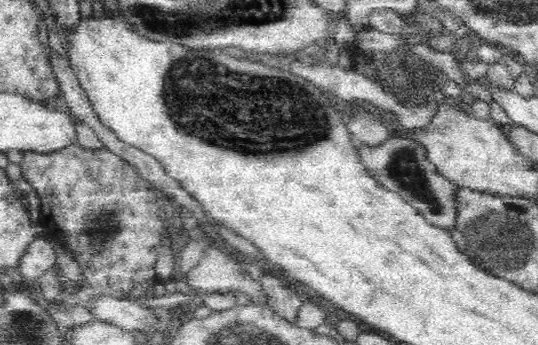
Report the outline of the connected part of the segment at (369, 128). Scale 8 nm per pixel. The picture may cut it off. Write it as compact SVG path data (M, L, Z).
M360 113L350 116L347 128L351 136L360 140L362 145L374 148L382 146L393 135L393 129L377 120L371 113Z

